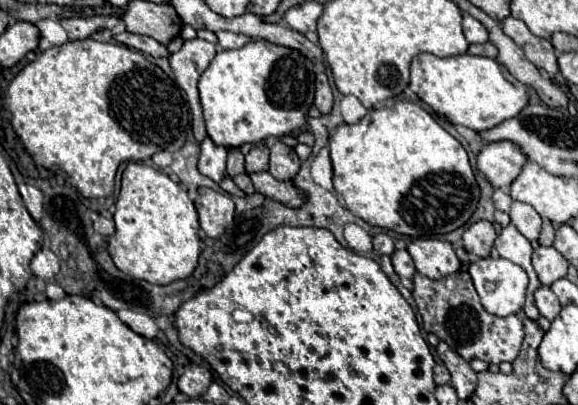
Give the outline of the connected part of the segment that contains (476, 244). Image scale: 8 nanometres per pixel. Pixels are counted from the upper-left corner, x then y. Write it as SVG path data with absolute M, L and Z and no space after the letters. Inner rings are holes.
M486 220L472 224L462 236L462 244L464 244L466 252L476 254L476 256L490 256L494 240L496 240L494 224L486 222Z

